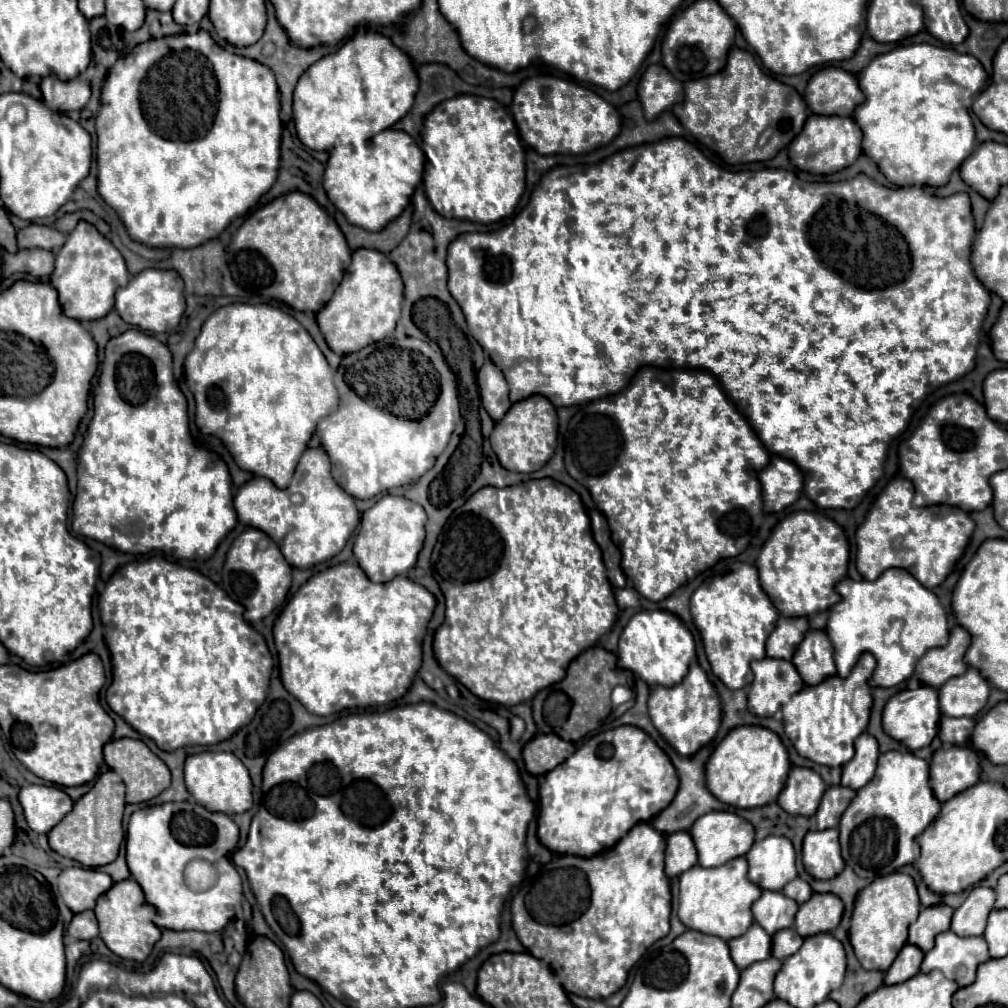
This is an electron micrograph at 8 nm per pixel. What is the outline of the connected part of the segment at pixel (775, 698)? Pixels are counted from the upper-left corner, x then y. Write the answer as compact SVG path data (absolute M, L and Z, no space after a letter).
M765 657L751 669L755 679L749 687L749 711L757 717L773 717L781 705L803 689L803 679L789 661Z

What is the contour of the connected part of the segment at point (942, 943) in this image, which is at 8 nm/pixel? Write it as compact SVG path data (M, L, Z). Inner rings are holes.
M945 931L937 935L935 947L925 953L921 971L941 971L947 979L959 983L959 987L967 987L975 981L975 971L981 963L989 959L985 939L983 937L959 937L953 931Z

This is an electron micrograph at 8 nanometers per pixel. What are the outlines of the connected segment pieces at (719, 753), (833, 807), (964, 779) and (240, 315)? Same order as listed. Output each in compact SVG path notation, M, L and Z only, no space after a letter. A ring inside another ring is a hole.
M735 727L727 733L727 737L715 747L709 757L707 771L707 787L709 791L723 803L753 809L773 803L785 785L787 773L791 769L789 755L779 735L765 727Z
M829 787L821 799L821 805L815 813L815 823L817 823L817 829L823 831L823 829L831 829L831 827L837 827L839 825L839 819L843 815L843 811L847 809L847 805L851 803L855 791L849 789L849 787Z
M967 747L935 751L931 759L931 789L945 803L957 793L979 783L979 757Z
M233 303L233 305L225 305L225 307L217 309L203 323L199 337L195 339L195 347L185 359L185 381L187 381L189 391L195 397L195 425L197 425L197 429L203 435L215 435L217 439L221 439L221 443L227 447L227 451L231 453L231 457L235 459L239 469L249 471L249 473L259 475L259 477L265 477L265 479L273 481L273 485L277 485L279 489L287 489L289 487L289 481L293 477L297 461L299 461L301 453L307 449L307 441L315 433L317 423L337 409L337 389L333 385L333 375L335 375L335 371L329 367L325 355L319 351L319 347L315 345L311 335L305 331L305 327L297 319L293 319L291 315L283 313L281 309L277 309L273 305Z

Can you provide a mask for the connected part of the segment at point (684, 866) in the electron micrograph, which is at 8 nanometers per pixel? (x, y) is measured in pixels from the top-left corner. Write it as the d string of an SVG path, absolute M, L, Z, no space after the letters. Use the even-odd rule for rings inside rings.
M687 831L669 835L665 851L665 875L679 877L681 873L689 871L693 865L697 865L697 849L693 845L691 835Z

